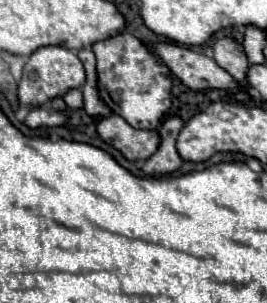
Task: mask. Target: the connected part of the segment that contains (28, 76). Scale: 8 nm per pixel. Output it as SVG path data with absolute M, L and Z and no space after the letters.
M41 47L37 49L25 63L23 67L23 77L19 81L19 103L21 105L31 105L31 107L41 107L43 103L63 97L69 89L83 87L87 81L85 77L85 67L79 61L79 57L65 49L65 47Z

